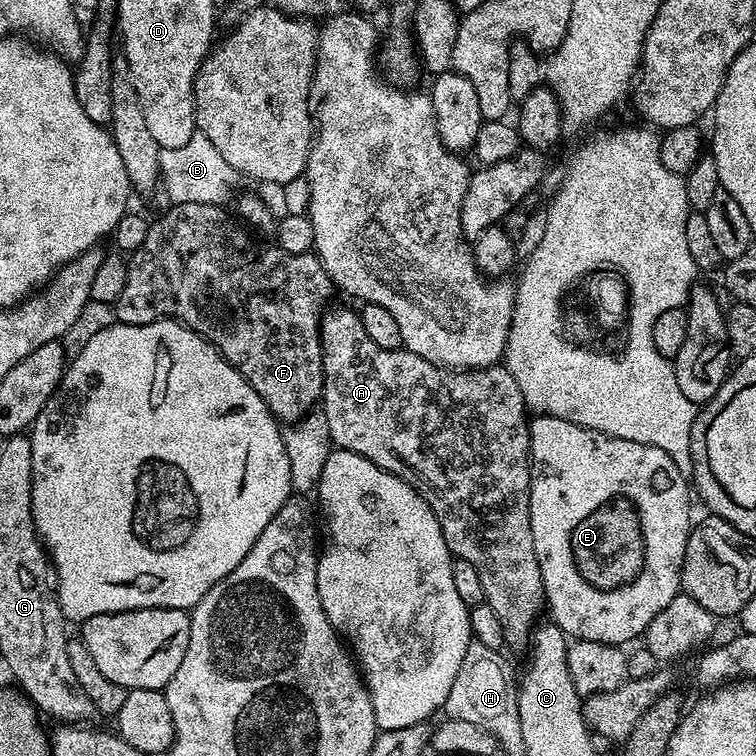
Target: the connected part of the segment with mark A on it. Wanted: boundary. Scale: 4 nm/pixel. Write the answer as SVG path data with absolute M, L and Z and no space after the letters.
M329 307L324 315L320 318L320 341L324 347L324 394L322 397L322 415L326 426L328 427L329 441L336 448L345 448L354 454L362 454L362 458L370 458L370 462L374 462L374 466L382 466L382 470L386 470L390 474L394 474L398 478L402 478L409 484L415 492L425 500L430 506L430 510L434 510L434 518L438 518L438 526L442 526L442 538L446 538L446 546L452 552L453 557L458 560L470 562L470 566L474 566L474 570L478 570L478 578L482 582L482 590L484 591L484 603L488 604L494 614L498 617L498 622L502 623L502 634L505 647L510 651L520 652L529 647L531 643L532 633L535 631L539 614L543 613L546 601L544 599L544 583L542 582L542 570L538 566L538 554L534 554L534 534L530 526L530 482L532 481L532 430L530 427L530 409L522 398L522 390L518 390L518 382L514 382L514 374L508 372L507 367L493 366L490 368L473 368L471 370L453 370L441 367L438 364L431 364L426 358L422 358L418 354L405 350L403 347L394 350L382 350L382 346L378 346L374 342L370 342L369 336L366 334L366 326L362 326L359 311L351 312L348 308Z

